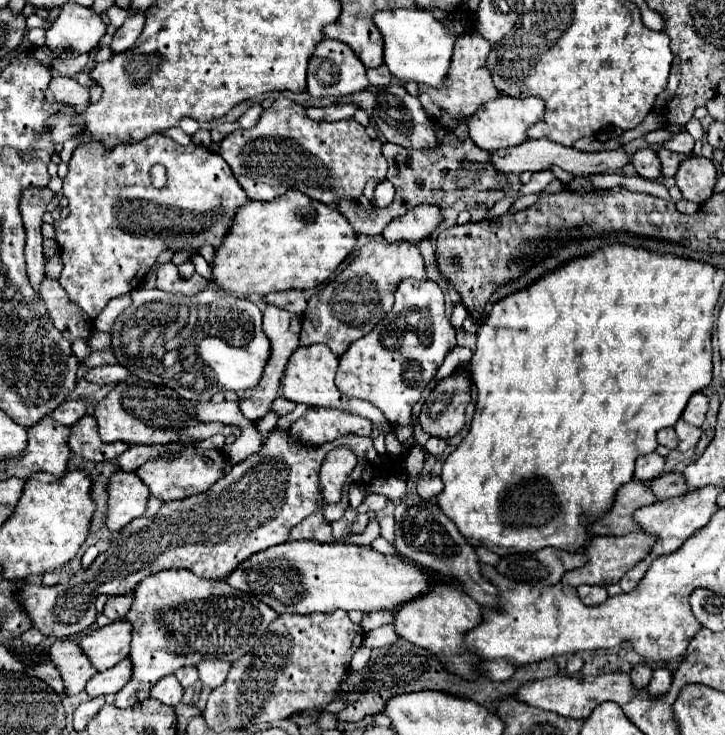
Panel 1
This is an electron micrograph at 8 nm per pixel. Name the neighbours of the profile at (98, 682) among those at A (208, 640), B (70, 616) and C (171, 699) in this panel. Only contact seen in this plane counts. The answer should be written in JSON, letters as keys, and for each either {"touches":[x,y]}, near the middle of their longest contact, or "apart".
{"A":{"touches":[130,675]},"B":"apart","C":"apart"}

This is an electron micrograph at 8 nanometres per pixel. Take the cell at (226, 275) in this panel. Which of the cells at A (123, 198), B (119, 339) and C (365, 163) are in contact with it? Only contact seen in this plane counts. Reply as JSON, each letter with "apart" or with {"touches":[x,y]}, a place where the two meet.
{"A":{"touches":[232,224]},"B":{"touches":[231,293]},"C":{"touches":[294,190]}}

